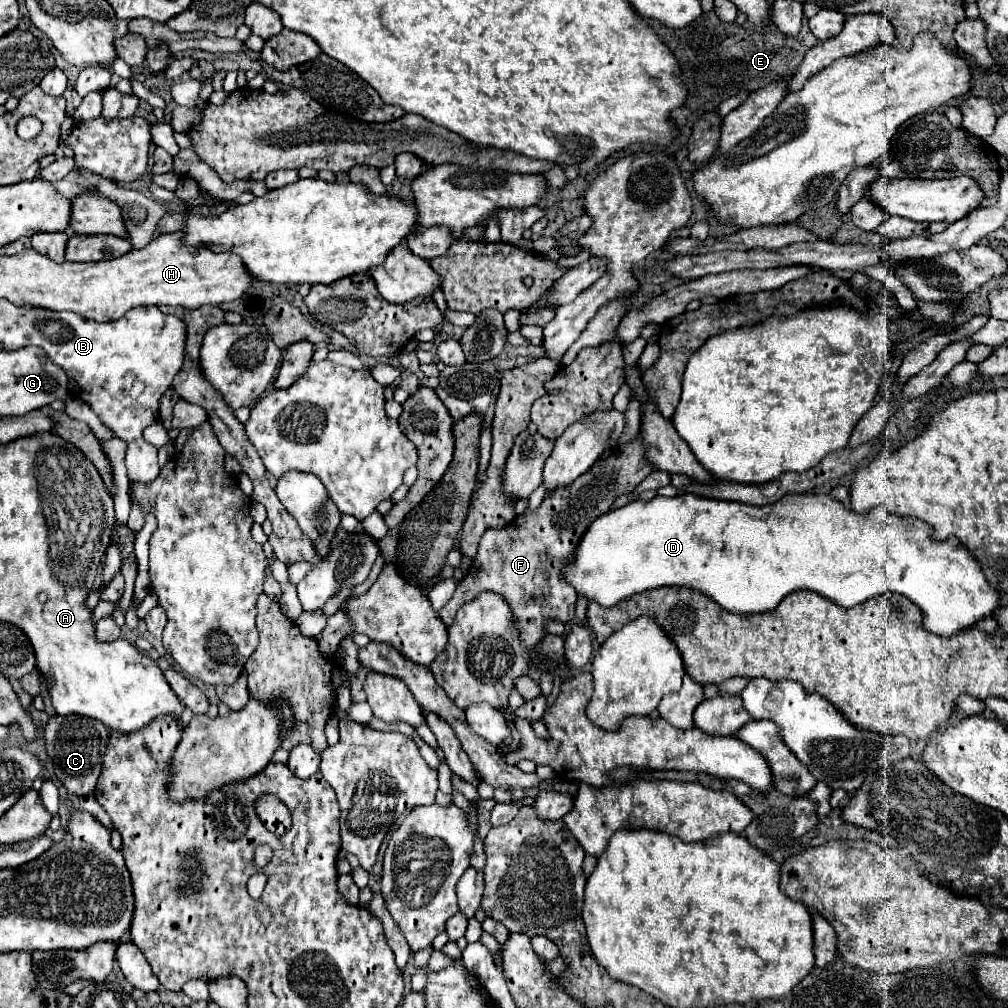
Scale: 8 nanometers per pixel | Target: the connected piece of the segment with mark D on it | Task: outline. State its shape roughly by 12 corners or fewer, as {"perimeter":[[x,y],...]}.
{"perimeter":[[825,494],[599,516],[563,578],[605,608],[687,586],[733,614],[795,590],[995,616],[957,540]]}

